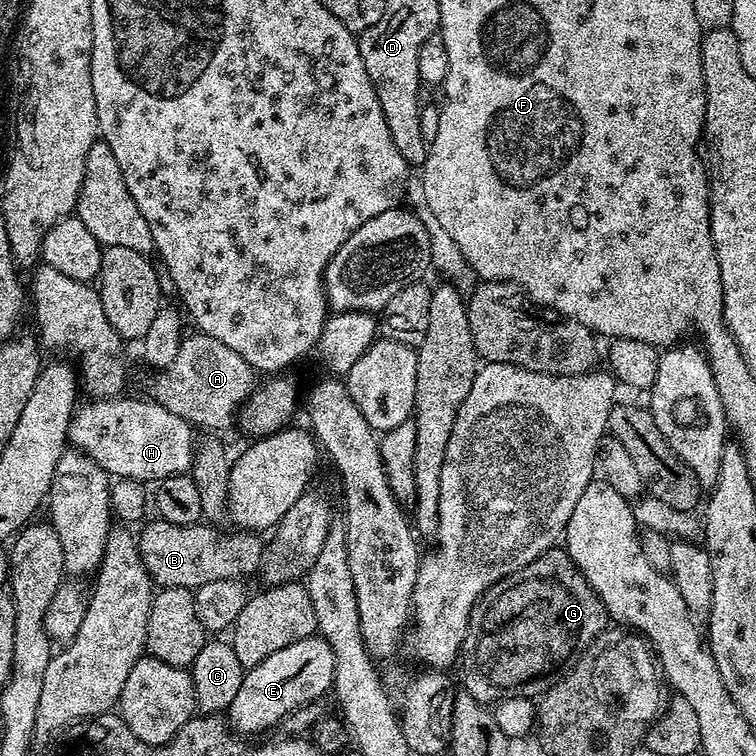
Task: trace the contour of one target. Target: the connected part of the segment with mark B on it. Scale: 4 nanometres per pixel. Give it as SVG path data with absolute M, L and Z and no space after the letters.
M159 518L150 520L143 525L143 527L145 526L144 533L139 533L138 543L140 546L140 557L146 566L146 570L152 575L153 585L160 588L187 588L195 590L206 586L206 582L240 580L245 578L244 576L252 576L255 572L257 575L261 571L266 555L266 544L259 535L236 534L240 536L228 537L224 532L216 533L212 529L215 527L209 526L204 522L192 525L172 525L170 522Z

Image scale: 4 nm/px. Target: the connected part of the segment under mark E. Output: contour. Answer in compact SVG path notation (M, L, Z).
M319 634L307 636L258 662L258 666L247 669L242 678L242 687L238 689L238 695L234 702L230 702L226 713L226 719L233 732L243 734L243 732L264 732L267 728L279 725L288 719L288 715L294 710L298 710L304 704L311 704L319 701L320 695L331 689L334 678L334 650Z

